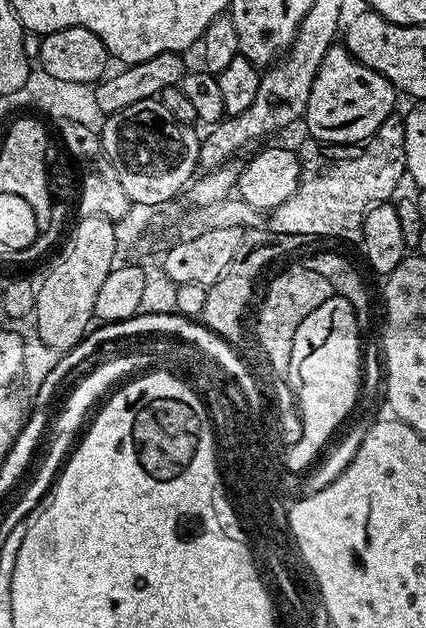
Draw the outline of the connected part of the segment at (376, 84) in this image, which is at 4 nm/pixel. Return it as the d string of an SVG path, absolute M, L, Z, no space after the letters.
M333 46L322 58L322 66L310 90L306 113L307 135L324 146L347 146L369 140L382 126L387 116L393 115L398 93L382 74L362 66L343 46Z

